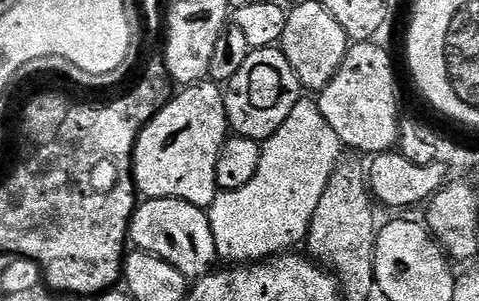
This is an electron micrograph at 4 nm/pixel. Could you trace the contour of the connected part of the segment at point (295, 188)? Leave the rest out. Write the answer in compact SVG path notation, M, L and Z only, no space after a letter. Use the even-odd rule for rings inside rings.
M303 96L296 108L288 112L288 120L284 120L284 124L280 124L280 128L276 128L276 132L262 143L256 176L252 176L244 188L221 191L216 200L212 200L208 213L219 259L226 264L253 264L273 258L275 254L293 251L297 247L294 245L301 243L310 230L310 221L320 204L320 196L324 196L324 188L328 188L332 172L340 165L342 153L342 142L336 132L332 132L328 120L324 120L317 101Z

